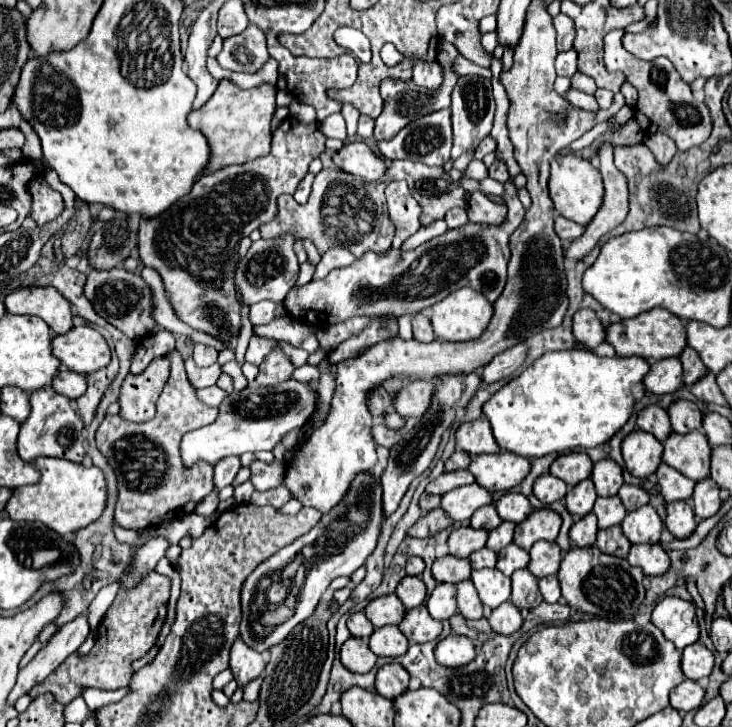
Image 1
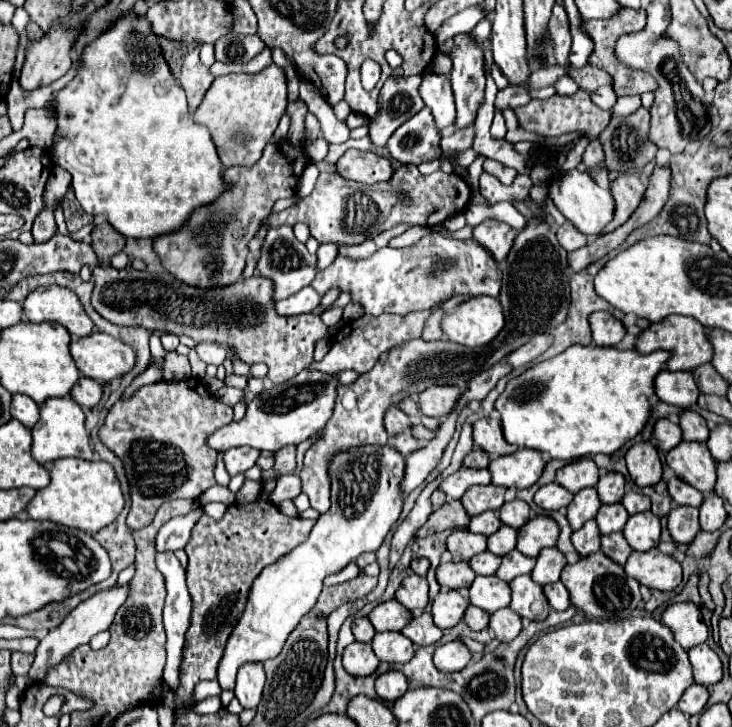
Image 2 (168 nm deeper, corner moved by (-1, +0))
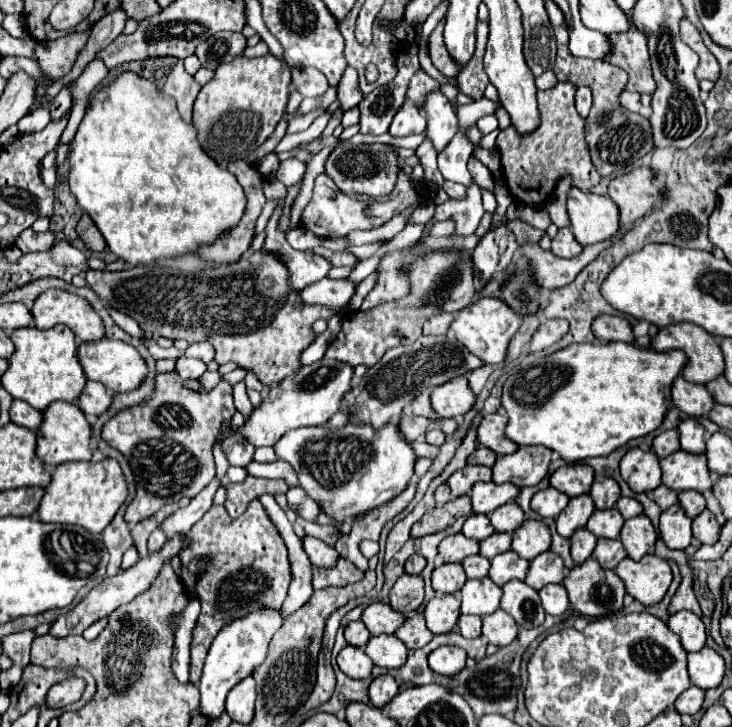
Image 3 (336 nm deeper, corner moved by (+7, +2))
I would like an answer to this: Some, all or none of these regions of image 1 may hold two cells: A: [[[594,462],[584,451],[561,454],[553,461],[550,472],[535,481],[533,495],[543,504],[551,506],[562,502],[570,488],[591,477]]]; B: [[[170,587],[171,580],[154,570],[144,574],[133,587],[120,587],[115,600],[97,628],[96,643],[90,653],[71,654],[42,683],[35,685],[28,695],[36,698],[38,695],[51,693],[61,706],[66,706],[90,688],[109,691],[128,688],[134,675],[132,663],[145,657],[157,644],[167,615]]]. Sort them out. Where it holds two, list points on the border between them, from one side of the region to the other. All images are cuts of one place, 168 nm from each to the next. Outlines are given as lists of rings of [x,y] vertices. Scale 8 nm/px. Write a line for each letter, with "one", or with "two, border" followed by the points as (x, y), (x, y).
A: two, border (550, 471), (560, 478), (569, 488)
B: one

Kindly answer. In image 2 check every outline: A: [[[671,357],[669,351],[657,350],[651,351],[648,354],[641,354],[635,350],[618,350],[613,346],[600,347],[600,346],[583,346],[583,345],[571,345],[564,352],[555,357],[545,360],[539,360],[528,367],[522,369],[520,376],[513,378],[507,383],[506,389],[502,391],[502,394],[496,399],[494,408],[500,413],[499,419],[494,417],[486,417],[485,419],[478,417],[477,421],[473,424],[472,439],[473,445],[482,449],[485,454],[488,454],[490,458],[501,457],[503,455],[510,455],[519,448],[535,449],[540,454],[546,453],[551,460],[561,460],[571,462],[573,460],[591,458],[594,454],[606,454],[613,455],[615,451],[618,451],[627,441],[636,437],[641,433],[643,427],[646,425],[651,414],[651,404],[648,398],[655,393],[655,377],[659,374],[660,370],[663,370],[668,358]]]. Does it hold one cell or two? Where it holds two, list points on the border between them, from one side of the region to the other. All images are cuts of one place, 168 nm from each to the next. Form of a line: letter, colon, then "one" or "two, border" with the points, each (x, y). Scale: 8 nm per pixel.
A: two, border (499, 417), (503, 437), (518, 448)

